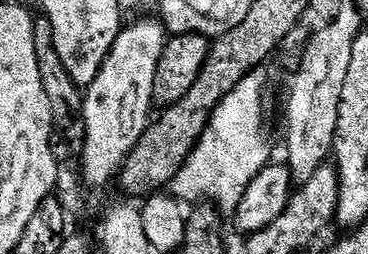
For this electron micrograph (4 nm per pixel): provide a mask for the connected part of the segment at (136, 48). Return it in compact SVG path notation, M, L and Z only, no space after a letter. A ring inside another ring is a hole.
M140 18L123 29L116 37L114 46L106 58L100 73L83 93L84 111L84 151L82 153L82 180L85 185L104 184L115 177L124 167L124 159L134 150L150 123L148 111L153 111L152 90L154 88L154 70L158 68L158 58L166 43L166 28L159 19Z

